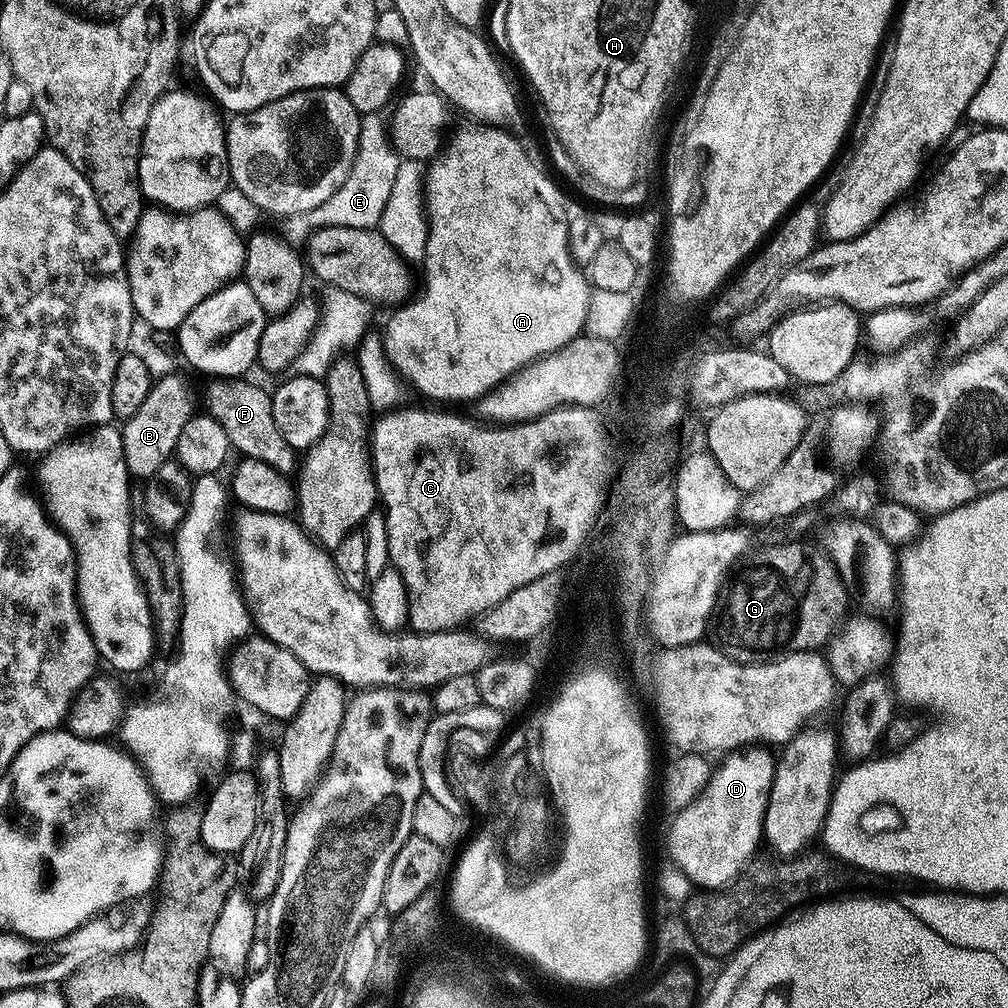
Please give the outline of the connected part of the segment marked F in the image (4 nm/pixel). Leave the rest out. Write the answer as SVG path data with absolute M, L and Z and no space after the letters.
M232 378L227 382L212 382L208 388L207 411L220 423L222 430L226 430L229 445L233 449L241 448L245 457L273 464L278 471L289 475L295 471L298 460L294 458L295 449L289 446L274 422L272 397L268 394L263 396L254 385L246 381L244 378Z

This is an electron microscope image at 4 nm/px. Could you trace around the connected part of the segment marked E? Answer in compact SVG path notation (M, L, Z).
M365 112L360 118L360 137L356 147L356 157L350 166L350 174L346 174L346 182L322 202L314 210L303 213L299 217L298 223L307 230L317 230L319 228L371 228L375 229L382 218L382 210L386 210L386 202L390 202L390 190L394 190L394 178L398 174L398 166L401 157L397 156L392 141L388 139L386 120L380 112Z

